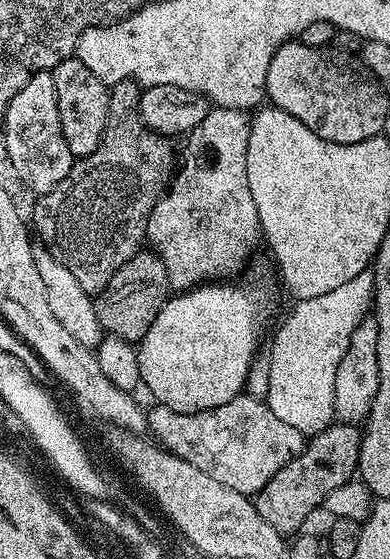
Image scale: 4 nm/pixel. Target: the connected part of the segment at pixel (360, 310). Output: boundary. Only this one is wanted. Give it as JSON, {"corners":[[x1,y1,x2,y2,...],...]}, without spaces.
{"corners":[[374,271,359,272,353,280,347,280,324,296,312,296,312,300,295,301,290,315,282,322,282,327,274,334,268,357,268,396,264,400,268,408,284,424,292,424,304,436,313,436,326,429,335,421,334,393,336,392,336,368,340,368,340,356,348,348,348,340,360,320,367,315,374,301]]}

